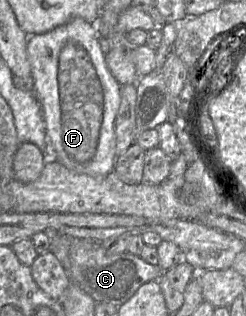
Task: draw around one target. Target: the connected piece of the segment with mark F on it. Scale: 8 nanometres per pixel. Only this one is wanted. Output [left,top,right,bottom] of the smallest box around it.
[27,18,121,177]

